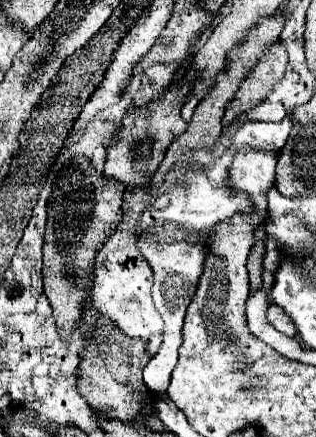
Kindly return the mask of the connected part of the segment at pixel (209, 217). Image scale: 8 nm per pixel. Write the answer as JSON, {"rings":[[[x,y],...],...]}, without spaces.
{"rings":[[[282,119],[278,123],[262,123],[262,121],[244,121],[242,127],[236,131],[232,145],[222,153],[220,159],[206,165],[200,171],[186,171],[182,181],[170,187],[170,191],[162,193],[146,211],[140,213],[134,231],[136,231],[136,247],[144,261],[150,265],[154,273],[154,285],[152,285],[152,297],[154,305],[160,311],[164,319],[164,343],[158,355],[154,355],[148,365],[144,367],[144,383],[154,393],[166,393],[170,383],[170,373],[176,367],[178,361],[178,349],[182,343],[182,323],[188,309],[188,303],[192,301],[192,295],[196,291],[204,257],[206,257],[206,239],[210,235],[210,229],[214,223],[228,221],[236,213],[250,213],[252,205],[248,203],[248,195],[228,189],[228,165],[232,163],[232,157],[238,147],[252,145],[264,151],[276,151],[284,147],[288,135],[290,135],[292,123],[290,119]]]}

